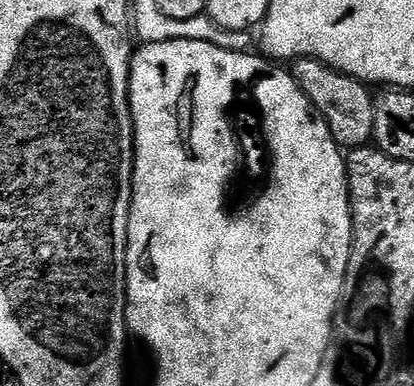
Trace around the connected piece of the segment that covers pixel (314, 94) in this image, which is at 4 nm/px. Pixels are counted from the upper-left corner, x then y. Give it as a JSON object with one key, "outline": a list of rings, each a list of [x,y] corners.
{"outline":[[[292,59],[289,70],[301,93],[305,93],[312,107],[327,122],[329,133],[340,148],[365,147],[374,140],[375,99],[368,84],[325,65],[319,59]]]}

